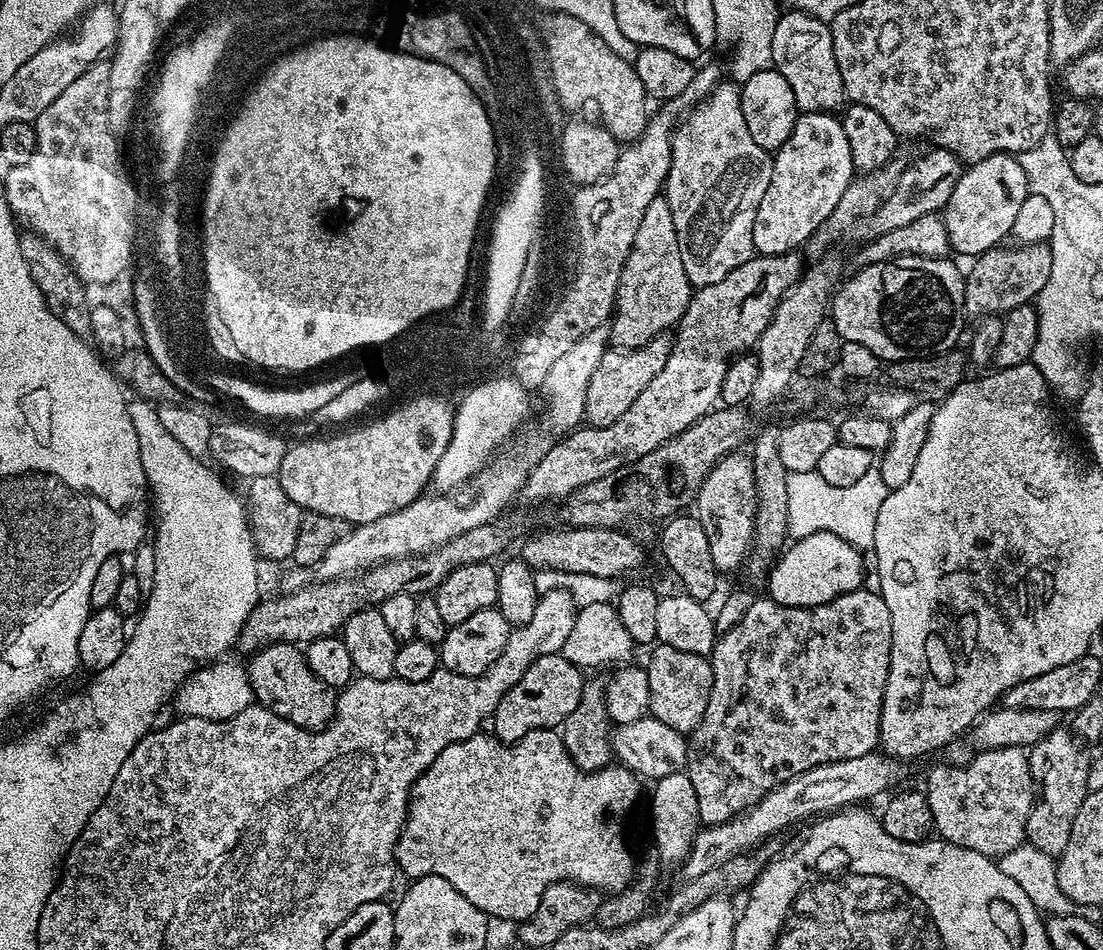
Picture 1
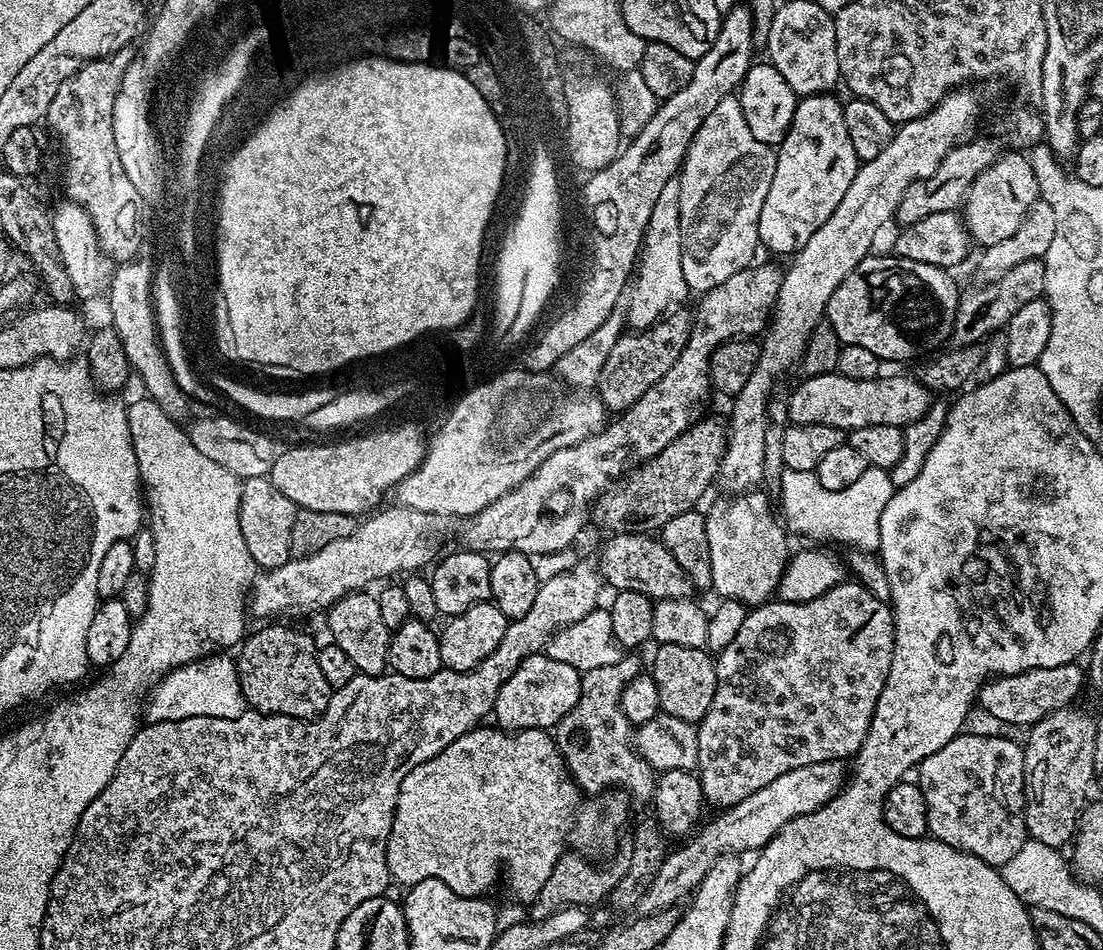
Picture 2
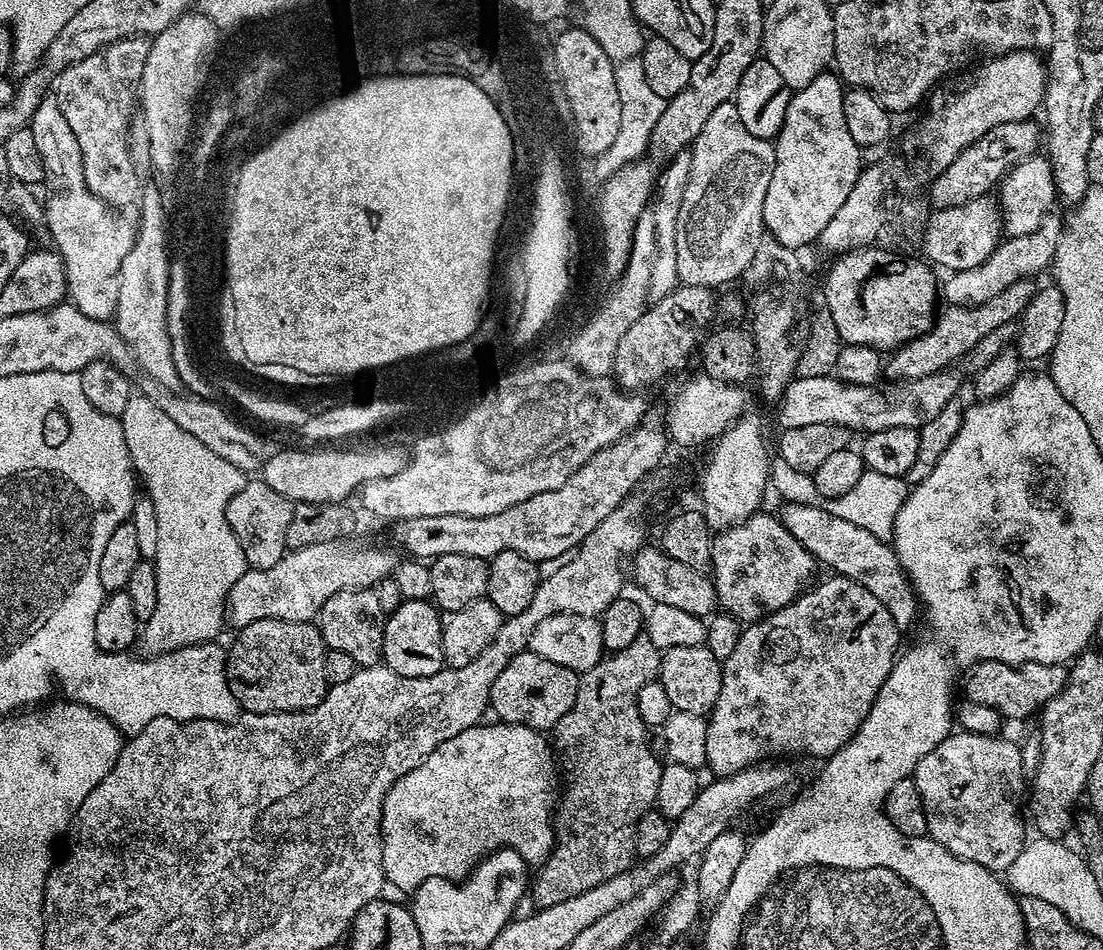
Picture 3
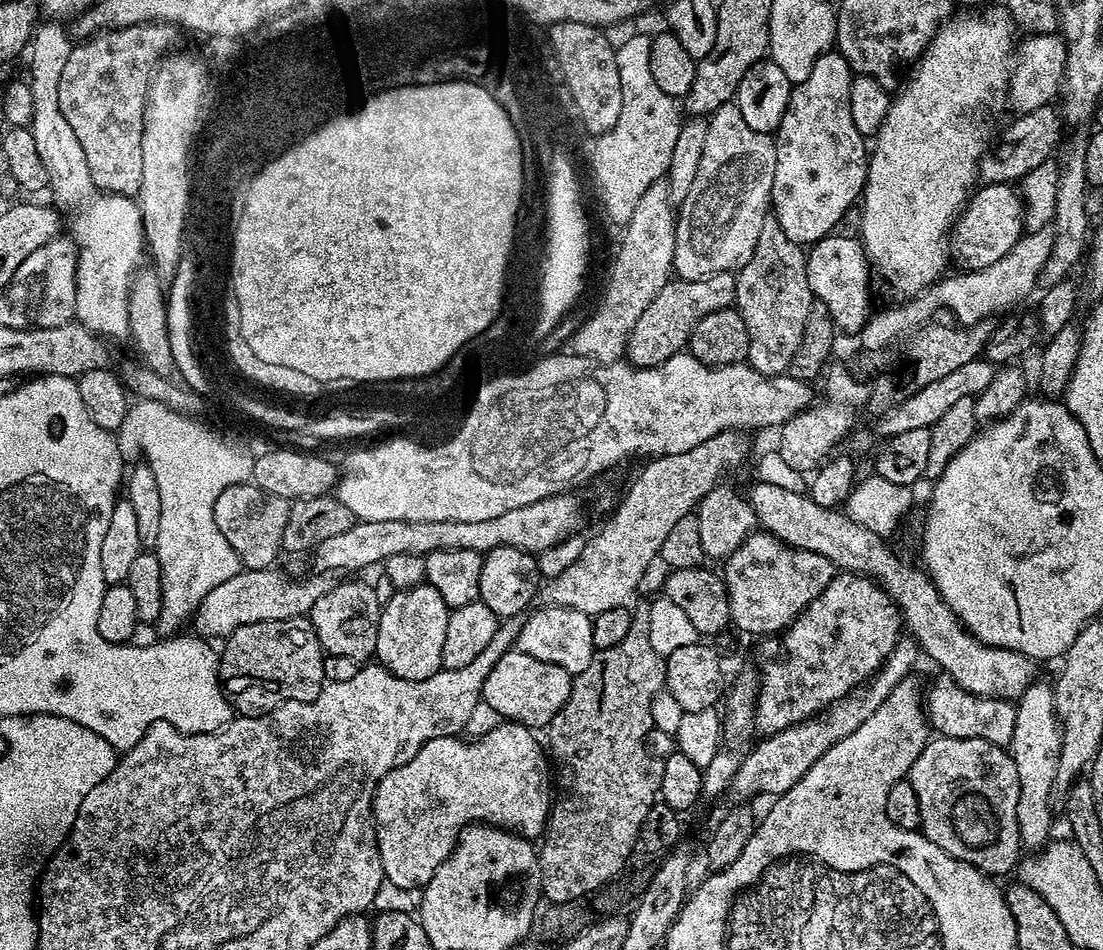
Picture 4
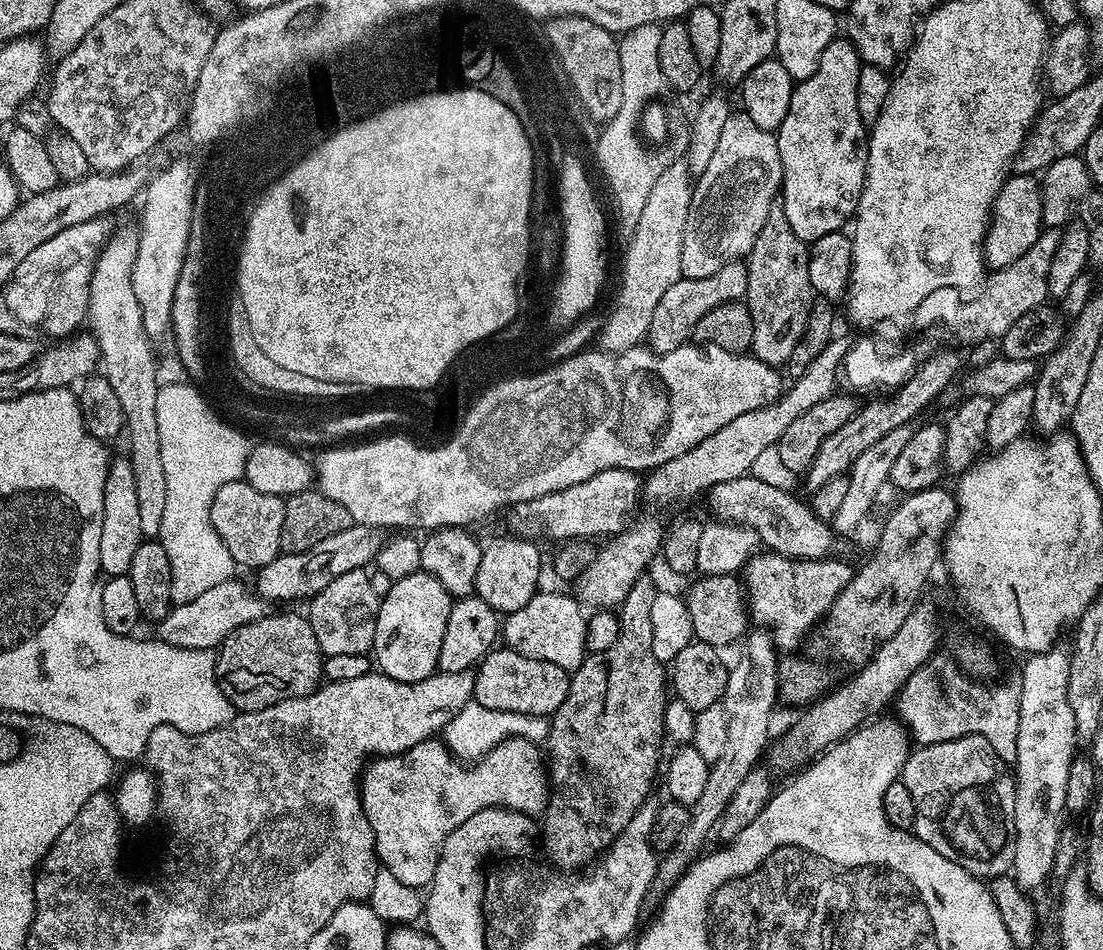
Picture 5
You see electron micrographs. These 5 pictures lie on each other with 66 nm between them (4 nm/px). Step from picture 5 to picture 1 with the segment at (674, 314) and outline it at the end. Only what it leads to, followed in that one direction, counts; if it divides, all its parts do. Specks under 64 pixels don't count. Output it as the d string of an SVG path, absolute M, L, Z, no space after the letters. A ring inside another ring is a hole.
M661 334L637 348L605 352L590 378L590 386L586 386L584 420L594 428L605 428L610 426L610 422L618 422L618 418L622 418L622 414L626 414L626 409L634 403L634 398L650 386L652 379L658 378L672 349L672 341L671 335Z

